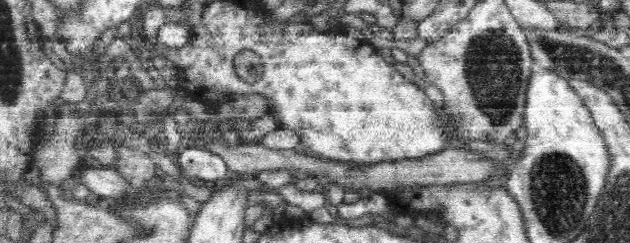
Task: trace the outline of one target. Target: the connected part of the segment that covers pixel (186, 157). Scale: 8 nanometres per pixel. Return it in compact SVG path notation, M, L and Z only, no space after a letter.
M189 147L177 156L183 171L199 180L215 182L229 175L223 158L207 151L205 147Z

